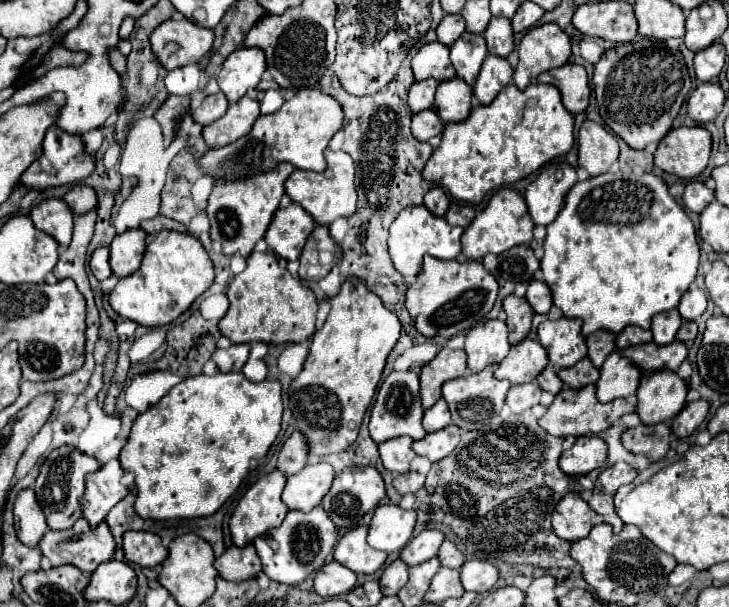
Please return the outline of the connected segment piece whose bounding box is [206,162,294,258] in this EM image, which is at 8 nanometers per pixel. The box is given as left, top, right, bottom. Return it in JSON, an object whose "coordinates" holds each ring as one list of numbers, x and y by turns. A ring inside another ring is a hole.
{"coordinates":[[280,162,274,170,248,176,234,182,216,182,210,198,208,198,208,218,210,218,210,236,214,242,222,244,224,254,242,254,248,258,254,250,254,244,264,236,274,212,280,206,284,194,284,180,292,174,292,164]]}

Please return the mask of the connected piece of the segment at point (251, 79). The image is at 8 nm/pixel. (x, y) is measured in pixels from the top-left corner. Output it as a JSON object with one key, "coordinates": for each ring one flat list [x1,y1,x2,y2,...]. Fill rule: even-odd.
{"coordinates":[[260,48,234,50,222,64,216,76,220,90,226,94,228,102,240,100,248,90,254,90,262,74,266,72,266,56]]}

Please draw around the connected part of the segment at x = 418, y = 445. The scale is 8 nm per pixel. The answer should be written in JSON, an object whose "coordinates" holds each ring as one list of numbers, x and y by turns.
{"coordinates":[[450,424,444,430,426,434,422,440,414,442,412,450,418,456,430,458,430,462,438,462,438,460,446,458,448,454,452,454,452,450,458,446,458,442,460,442,460,428]]}

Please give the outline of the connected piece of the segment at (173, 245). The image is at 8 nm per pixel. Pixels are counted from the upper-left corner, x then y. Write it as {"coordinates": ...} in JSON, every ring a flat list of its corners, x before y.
{"coordinates":[[162,230,146,246,142,266,128,278,118,280,116,288,110,292,110,306,122,318,134,320,140,326,154,328,176,320,186,312,192,302,204,294,214,282,214,264,202,246,202,242,188,234,176,230]]}

